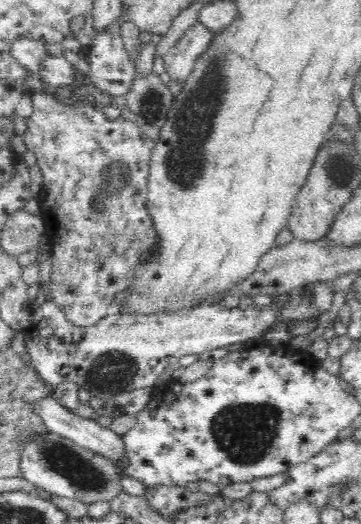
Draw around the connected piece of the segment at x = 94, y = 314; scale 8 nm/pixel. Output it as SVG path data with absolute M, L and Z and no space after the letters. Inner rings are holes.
M52 89L33 92L31 98L33 100L33 114L27 119L27 131L23 134L23 139L27 150L35 154L37 164L41 168L43 175L42 187L36 196L36 200L38 202L39 215L45 224L46 246L50 248L47 250L47 254L51 256L50 283L46 286L45 296L42 301L47 300L58 306L73 326L90 328L96 326L106 315L111 314L113 302L116 300L116 296L128 286L136 264L154 246L154 229L151 228L150 215L147 213L146 203L144 202L146 202L149 164L156 141L153 141L142 132L134 117L129 119L118 117L115 120L109 120L108 115L102 109L86 98L76 99L72 102L63 101L58 97L56 91Z

